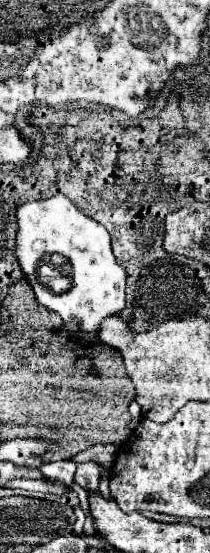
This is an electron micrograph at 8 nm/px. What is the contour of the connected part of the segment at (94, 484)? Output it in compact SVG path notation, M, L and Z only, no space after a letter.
M87 461L87 463L79 463L77 465L77 473L75 473L75 483L81 485L85 491L93 493L99 487L99 477L101 477L101 469L97 463Z

